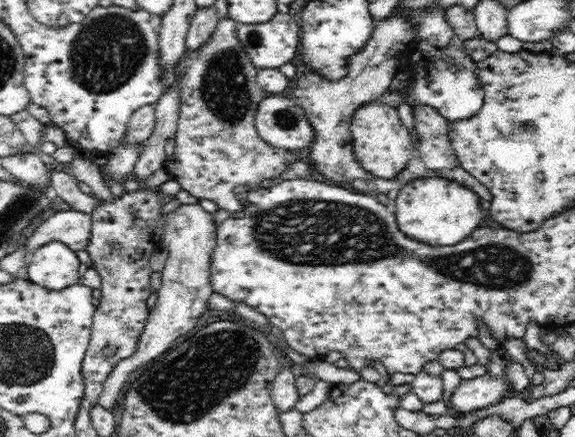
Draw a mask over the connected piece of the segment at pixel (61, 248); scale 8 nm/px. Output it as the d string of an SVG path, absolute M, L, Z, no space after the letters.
M52 240L33 252L26 279L49 290L62 290L78 282L80 259L66 243Z

